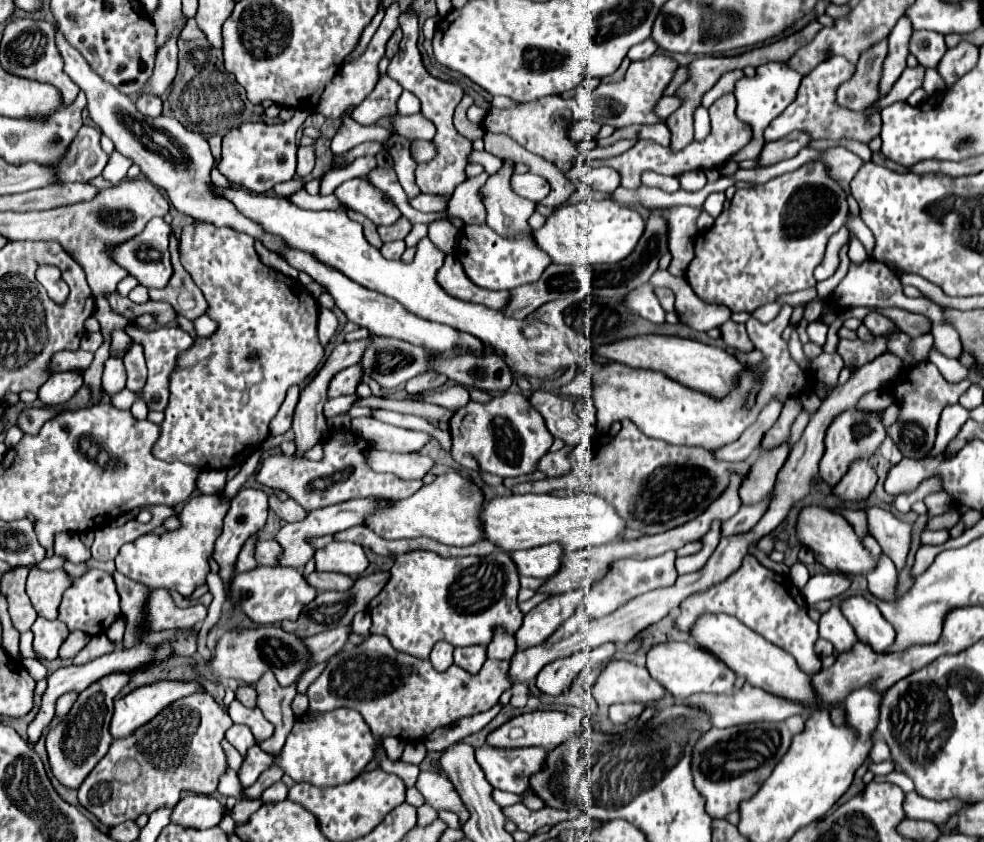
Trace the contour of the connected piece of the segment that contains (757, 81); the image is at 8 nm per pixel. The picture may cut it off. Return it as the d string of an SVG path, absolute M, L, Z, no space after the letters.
M767 62L757 68L757 74L753 78L743 76L741 80L735 82L733 94L737 98L737 118L753 126L753 138L742 150L735 154L731 159L740 163L744 160L755 159L759 156L765 141L763 130L769 126L773 118L777 118L793 100L801 82L801 74L797 70L791 70L787 62Z

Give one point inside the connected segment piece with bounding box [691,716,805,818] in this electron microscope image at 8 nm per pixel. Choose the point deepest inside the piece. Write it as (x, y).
(728, 765)

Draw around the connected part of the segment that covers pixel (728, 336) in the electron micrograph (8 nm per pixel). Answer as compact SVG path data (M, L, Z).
M727 320L723 326L721 326L721 336L723 336L723 342L739 352L751 352L753 350L753 342L749 340L747 332L745 332L745 324L735 324L731 320Z

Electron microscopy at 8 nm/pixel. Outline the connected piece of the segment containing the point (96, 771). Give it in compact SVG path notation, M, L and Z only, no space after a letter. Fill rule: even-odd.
M193 694L173 702L127 738L113 740L105 758L93 768L79 788L79 804L95 814L105 826L117 826L125 820L135 820L139 814L151 814L159 806L173 808L183 790L213 794L217 790L219 776L227 768L221 740L231 724L231 718L219 710L219 704L209 694ZM129 758L139 762L139 778L131 784L111 780L115 764Z

